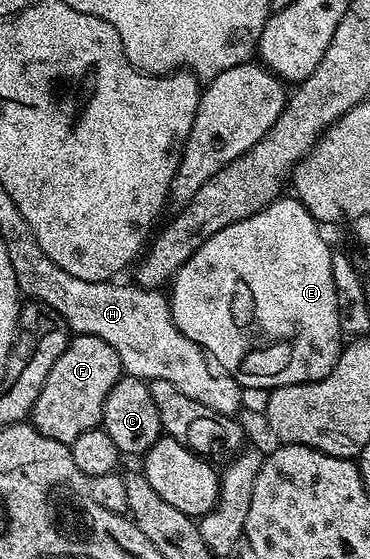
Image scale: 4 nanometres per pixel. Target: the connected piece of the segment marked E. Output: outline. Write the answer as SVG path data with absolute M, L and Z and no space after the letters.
M285 195L273 201L266 209L261 209L255 215L247 219L239 219L231 223L231 227L223 227L183 267L178 271L176 277L171 282L171 296L169 297L169 309L173 313L175 323L191 343L199 343L208 351L210 358L221 368L221 372L230 373L242 387L255 387L256 389L268 389L270 391L283 387L284 385L302 385L308 381L318 381L323 379L335 367L343 348L343 334L339 321L339 303L336 299L335 280L332 278L332 257L334 250L329 249L327 242L321 238L322 226L309 213L309 208L302 201L298 201L296 196Z

